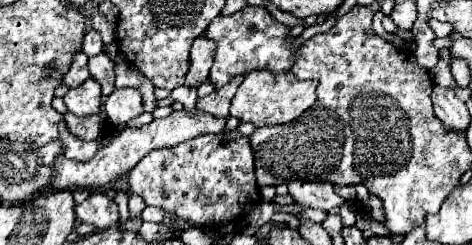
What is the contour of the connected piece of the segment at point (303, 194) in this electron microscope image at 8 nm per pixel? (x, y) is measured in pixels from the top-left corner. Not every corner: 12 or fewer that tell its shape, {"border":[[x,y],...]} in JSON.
{"border":[[326,182],[288,184],[298,204],[330,208],[344,204]]}

